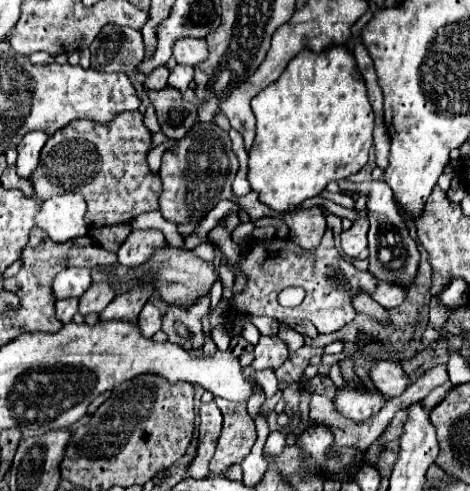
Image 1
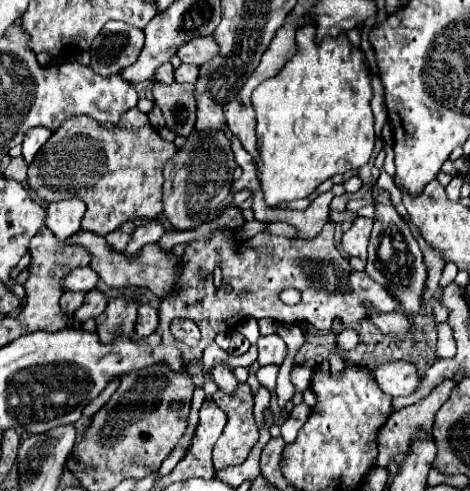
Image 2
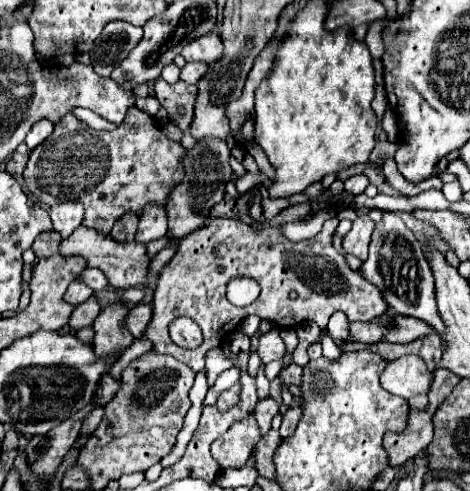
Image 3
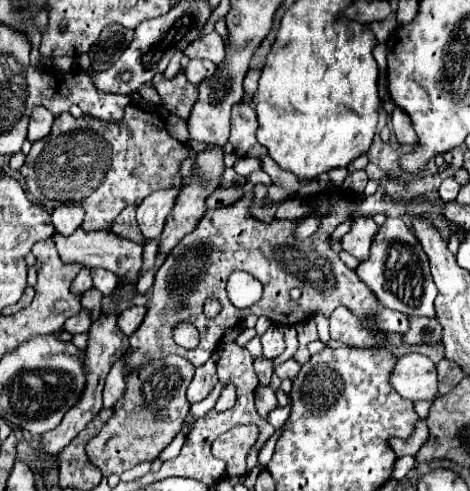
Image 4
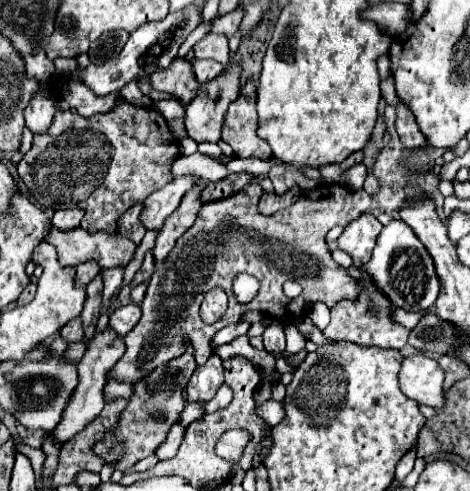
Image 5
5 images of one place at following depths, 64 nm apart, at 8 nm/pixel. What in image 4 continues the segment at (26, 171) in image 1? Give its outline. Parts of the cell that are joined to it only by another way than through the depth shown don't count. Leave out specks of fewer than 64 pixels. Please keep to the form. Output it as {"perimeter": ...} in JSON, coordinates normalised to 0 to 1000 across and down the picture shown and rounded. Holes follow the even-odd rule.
{"perimeter":[[[72,220],[68,236],[64,236],[60,285],[77,289],[77,285],[89,285],[94,277],[102,277],[102,269],[111,261],[111,248],[115,248],[115,236],[98,220]]]}

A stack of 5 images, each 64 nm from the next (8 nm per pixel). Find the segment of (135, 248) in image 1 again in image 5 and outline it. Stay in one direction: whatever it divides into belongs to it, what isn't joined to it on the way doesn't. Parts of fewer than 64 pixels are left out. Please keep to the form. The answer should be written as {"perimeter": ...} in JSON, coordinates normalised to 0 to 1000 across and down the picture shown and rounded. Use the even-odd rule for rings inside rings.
{"perimeter":[[[383,358],[306,407],[298,452],[311,468],[340,468],[349,448],[379,424],[387,399],[417,375],[421,358]]]}

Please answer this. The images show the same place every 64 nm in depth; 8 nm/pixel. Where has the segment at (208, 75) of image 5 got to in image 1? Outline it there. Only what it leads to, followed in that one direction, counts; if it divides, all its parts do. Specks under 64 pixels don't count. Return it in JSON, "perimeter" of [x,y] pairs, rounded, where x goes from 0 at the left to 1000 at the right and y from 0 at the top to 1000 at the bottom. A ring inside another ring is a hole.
{"perimeter":[[[379,130],[379,134],[362,147],[357,175],[391,187],[391,183],[400,179],[400,171],[409,167],[409,159],[413,159],[413,138],[409,138],[409,134],[387,134],[387,130]]]}

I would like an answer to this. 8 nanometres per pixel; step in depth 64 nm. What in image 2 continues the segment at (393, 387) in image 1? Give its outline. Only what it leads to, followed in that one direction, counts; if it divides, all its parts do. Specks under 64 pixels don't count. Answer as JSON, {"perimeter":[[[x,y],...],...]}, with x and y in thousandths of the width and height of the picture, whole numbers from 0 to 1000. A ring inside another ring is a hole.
{"perimeter":[[[847,733],[847,737],[800,745],[796,774],[809,786],[809,794],[830,807],[868,807],[885,794],[894,766],[881,741]]]}

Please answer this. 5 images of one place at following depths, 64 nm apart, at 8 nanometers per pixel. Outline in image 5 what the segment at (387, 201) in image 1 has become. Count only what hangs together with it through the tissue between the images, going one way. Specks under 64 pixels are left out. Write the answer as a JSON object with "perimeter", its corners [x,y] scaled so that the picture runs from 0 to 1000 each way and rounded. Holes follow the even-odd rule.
{"perimeter":[[[834,448],[830,456],[821,456],[809,481],[800,485],[787,534],[770,538],[766,546],[740,546],[740,558],[757,570],[770,570],[770,562],[783,558],[791,578],[800,578],[800,587],[809,587],[809,595],[817,595],[826,611],[834,611],[838,627],[855,627],[868,635],[915,631],[936,599],[936,578],[915,517],[906,513],[902,497],[885,485],[877,464],[855,448]]]}

